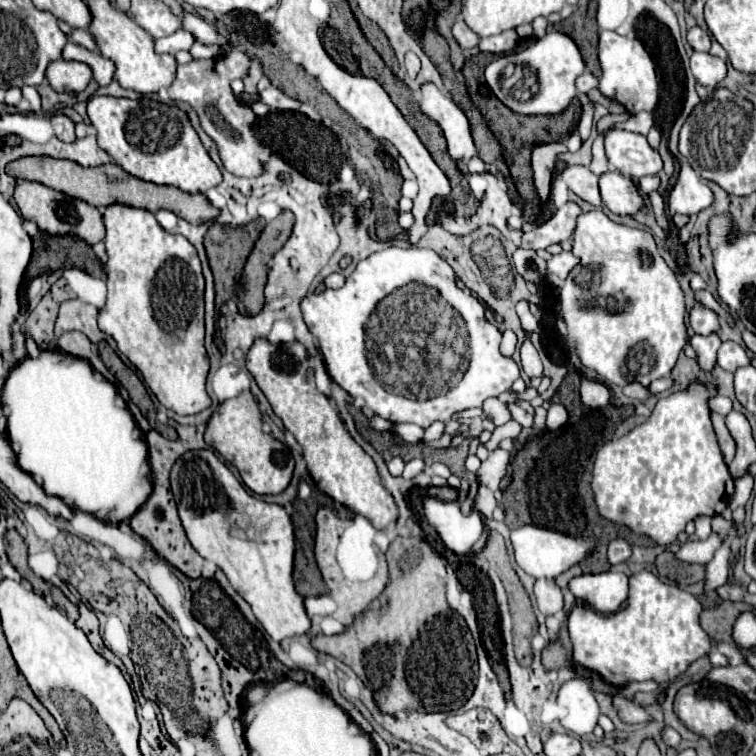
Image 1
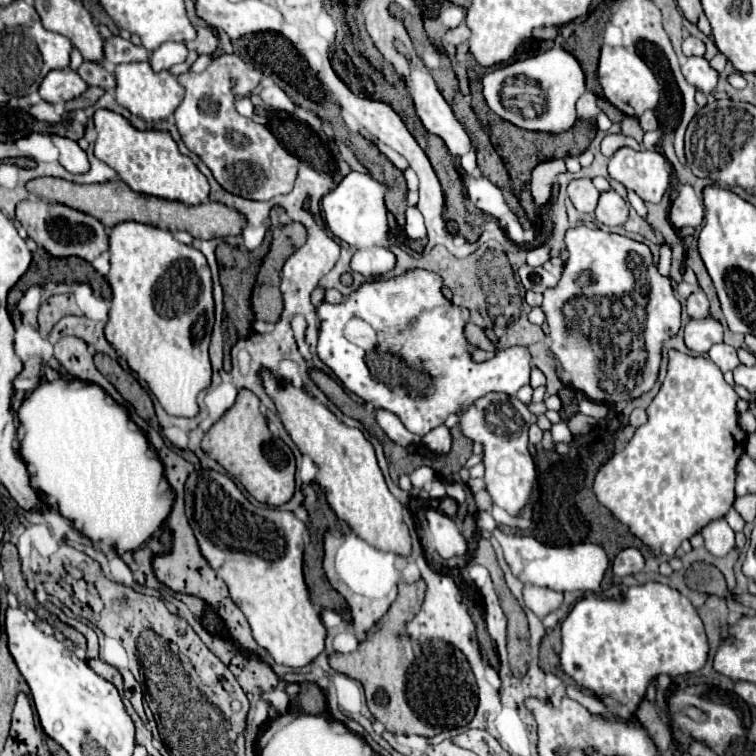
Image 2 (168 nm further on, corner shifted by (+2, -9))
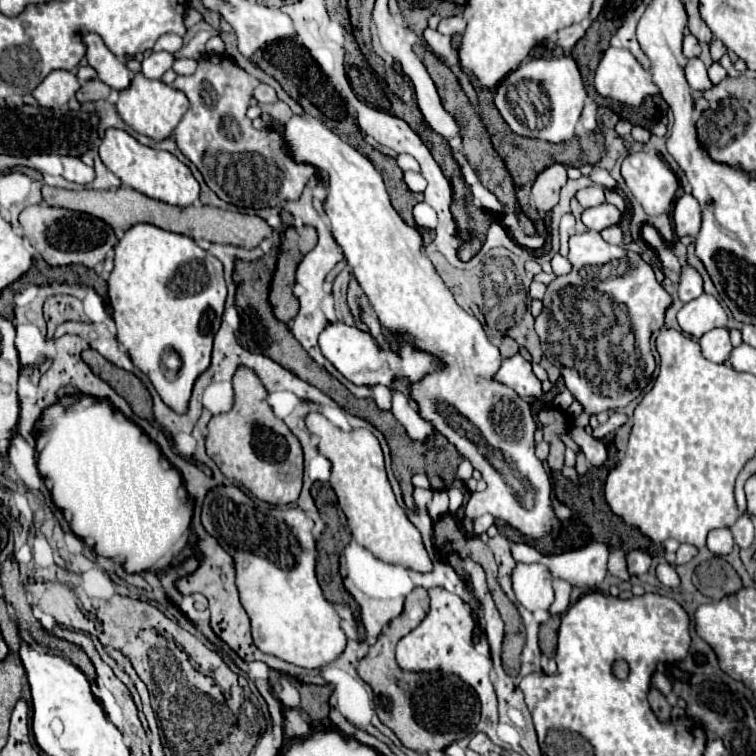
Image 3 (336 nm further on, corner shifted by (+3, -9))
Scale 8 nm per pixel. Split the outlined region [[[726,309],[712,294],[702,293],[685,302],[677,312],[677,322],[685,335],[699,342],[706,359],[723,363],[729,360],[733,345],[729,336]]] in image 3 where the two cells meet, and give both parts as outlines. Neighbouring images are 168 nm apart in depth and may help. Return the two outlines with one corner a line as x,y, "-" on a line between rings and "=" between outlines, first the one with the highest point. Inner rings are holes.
702,293
698,298
685,302
677,312
677,322
685,335
700,339
705,332
714,328
726,328
728,316
726,309
712,294
=
719,327
708,330
696,341
699,342
702,355
706,359
717,363
729,360
733,345
731,344
728,329

